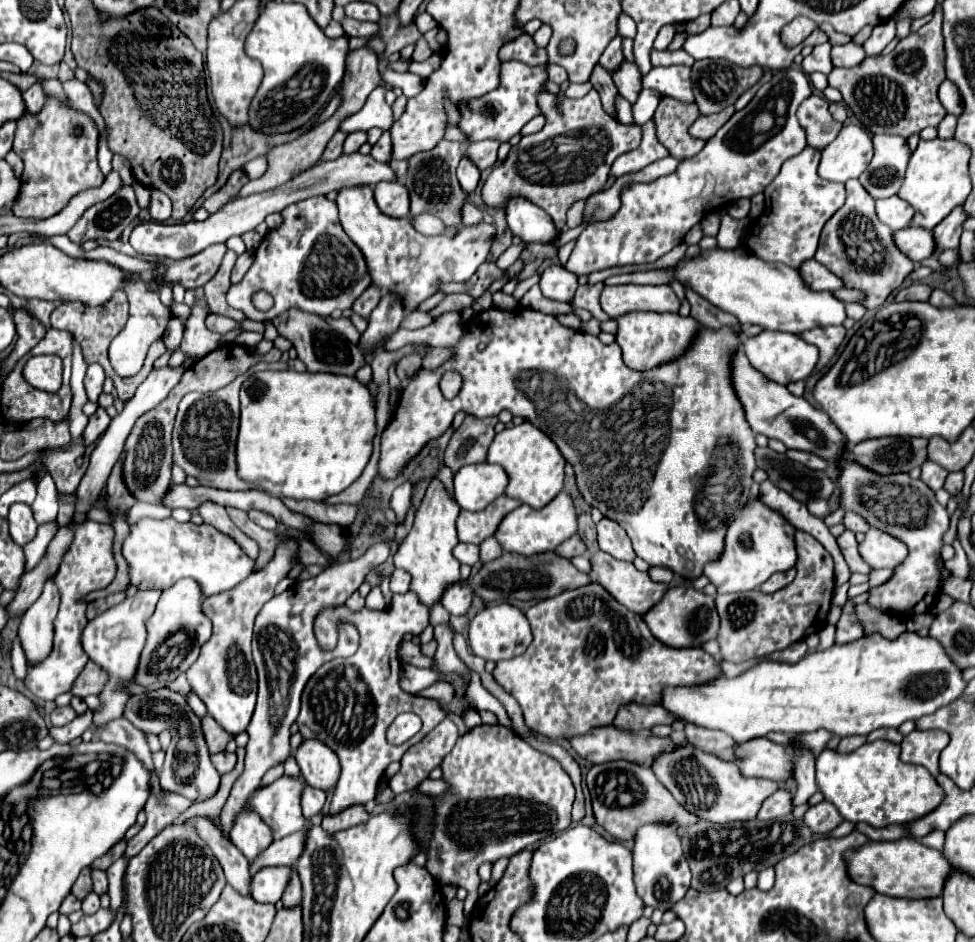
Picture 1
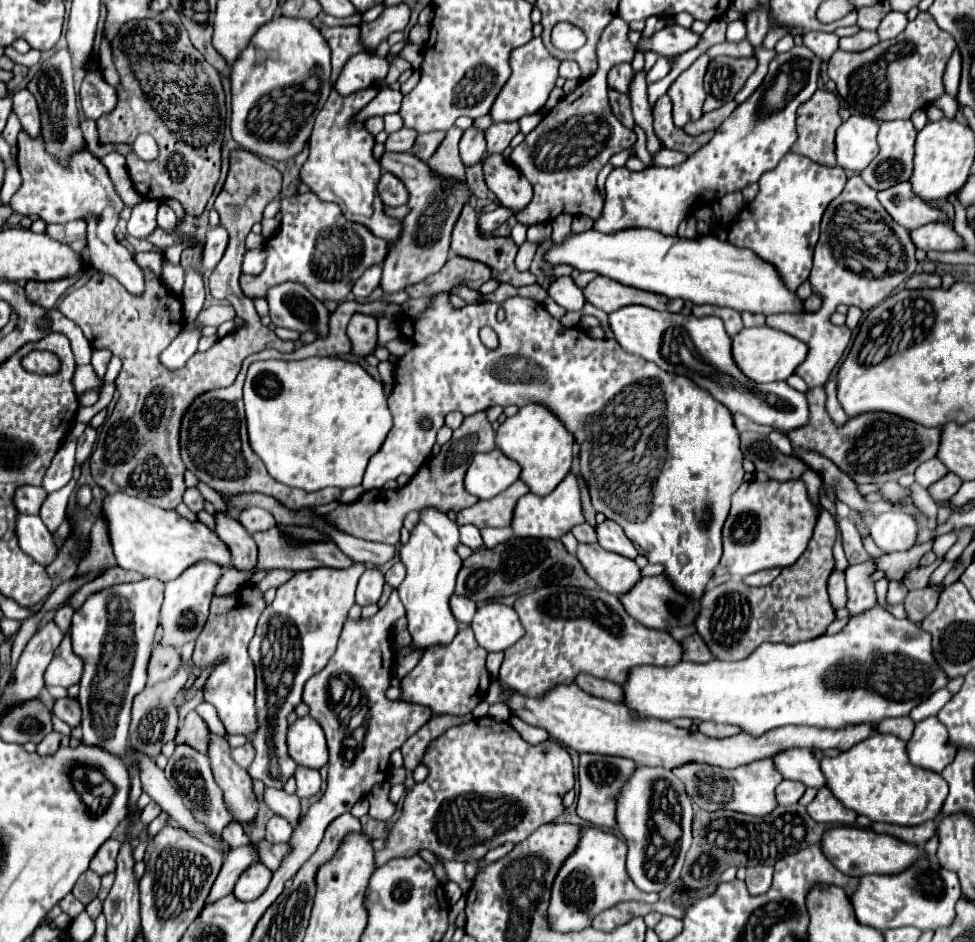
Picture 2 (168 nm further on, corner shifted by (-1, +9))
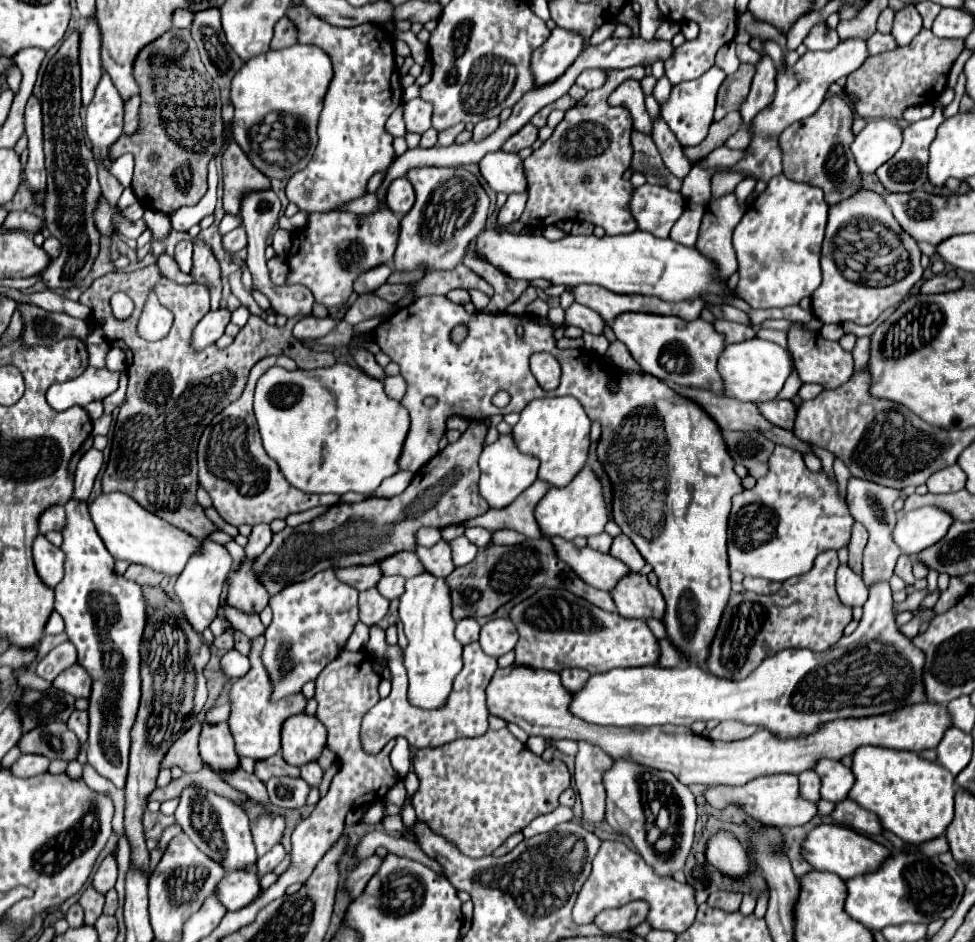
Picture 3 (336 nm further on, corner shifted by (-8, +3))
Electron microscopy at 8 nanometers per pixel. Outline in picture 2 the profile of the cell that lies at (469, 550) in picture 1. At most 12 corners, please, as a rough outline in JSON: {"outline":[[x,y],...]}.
{"outline":[[459,527],[461,543],[477,551],[483,539],[477,527]]}

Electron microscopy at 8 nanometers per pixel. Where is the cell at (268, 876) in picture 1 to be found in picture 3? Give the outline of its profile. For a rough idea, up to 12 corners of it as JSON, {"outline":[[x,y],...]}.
{"outline":[[230,871],[216,885],[218,901],[236,911],[260,891],[250,871]]}

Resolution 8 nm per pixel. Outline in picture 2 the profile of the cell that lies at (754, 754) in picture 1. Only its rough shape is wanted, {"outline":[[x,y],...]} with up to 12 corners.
{"outline":[[809,749],[779,751],[773,765],[783,779],[815,789],[825,785],[819,759]]}

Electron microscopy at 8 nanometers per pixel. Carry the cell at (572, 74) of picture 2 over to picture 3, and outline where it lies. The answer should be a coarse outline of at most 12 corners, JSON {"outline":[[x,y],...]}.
{"outline":[[588,69],[576,79],[584,89],[598,89],[608,81],[606,71]]}

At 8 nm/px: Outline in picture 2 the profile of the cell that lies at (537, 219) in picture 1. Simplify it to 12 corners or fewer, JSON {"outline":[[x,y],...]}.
{"outline":[[499,153],[483,161],[487,187],[515,215],[533,199],[529,181]]}

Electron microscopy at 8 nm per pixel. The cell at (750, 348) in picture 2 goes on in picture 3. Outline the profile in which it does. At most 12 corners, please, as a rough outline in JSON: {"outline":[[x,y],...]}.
{"outline":[[756,337],[718,357],[724,397],[776,399],[790,353]]}

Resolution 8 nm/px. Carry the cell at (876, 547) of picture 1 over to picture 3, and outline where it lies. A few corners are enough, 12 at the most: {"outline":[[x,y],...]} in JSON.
{"outline":[[936,505],[908,511],[894,531],[896,545],[916,555],[938,543],[954,523]]}

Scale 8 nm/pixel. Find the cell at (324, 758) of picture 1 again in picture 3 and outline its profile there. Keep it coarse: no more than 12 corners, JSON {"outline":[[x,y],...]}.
{"outline":[[306,713],[282,723],[282,757],[302,767],[326,747],[326,729]]}

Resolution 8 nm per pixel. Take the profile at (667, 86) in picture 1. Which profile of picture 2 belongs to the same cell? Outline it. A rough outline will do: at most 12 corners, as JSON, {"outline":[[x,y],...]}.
{"outline":[[701,55],[669,87],[673,121],[683,127],[703,111],[703,75]]}

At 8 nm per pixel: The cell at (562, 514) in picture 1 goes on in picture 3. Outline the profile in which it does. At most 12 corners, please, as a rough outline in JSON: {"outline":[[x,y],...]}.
{"outline":[[586,465],[536,507],[546,537],[592,537],[608,523],[598,475]]}

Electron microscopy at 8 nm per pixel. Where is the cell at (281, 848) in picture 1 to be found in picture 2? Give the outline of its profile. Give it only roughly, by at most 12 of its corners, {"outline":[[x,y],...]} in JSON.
{"outline":[[259,845],[231,849],[213,883],[209,901],[229,893],[241,873],[259,863]]}

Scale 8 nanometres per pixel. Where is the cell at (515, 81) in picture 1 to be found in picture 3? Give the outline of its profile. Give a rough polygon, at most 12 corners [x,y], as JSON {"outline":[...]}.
{"outline":[[556,27],[532,55],[536,87],[558,79],[584,35]]}

